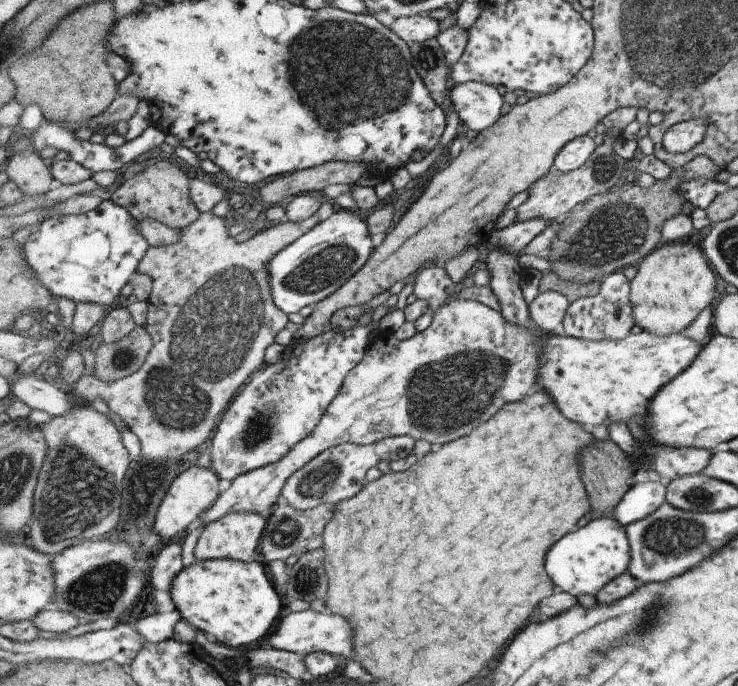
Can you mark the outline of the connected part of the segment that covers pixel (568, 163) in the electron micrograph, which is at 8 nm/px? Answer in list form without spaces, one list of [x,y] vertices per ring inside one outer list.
[[[583,135],[577,139],[570,140],[558,152],[553,168],[561,172],[569,172],[576,168],[581,168],[591,158],[596,148],[597,144],[593,140],[593,135]]]

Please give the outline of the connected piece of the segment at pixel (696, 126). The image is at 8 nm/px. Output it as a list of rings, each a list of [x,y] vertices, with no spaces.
[[[703,116],[692,121],[673,125],[664,136],[663,144],[671,154],[686,153],[695,148],[707,132],[708,119]]]

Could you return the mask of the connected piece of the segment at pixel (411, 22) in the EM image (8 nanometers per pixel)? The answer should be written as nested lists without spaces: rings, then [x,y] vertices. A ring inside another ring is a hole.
[[[429,14],[401,17],[395,19],[389,27],[410,44],[437,39],[442,32],[440,20]]]

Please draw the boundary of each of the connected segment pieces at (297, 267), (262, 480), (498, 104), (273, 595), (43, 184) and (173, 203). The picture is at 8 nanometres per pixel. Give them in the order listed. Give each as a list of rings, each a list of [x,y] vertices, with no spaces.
[[[336,208],[328,219],[270,260],[274,301],[283,312],[300,313],[309,305],[321,303],[366,266],[376,249],[366,218],[357,208]]]
[[[459,299],[451,301],[448,305],[440,308],[434,316],[429,327],[424,332],[417,333],[414,337],[407,340],[399,340],[396,333],[388,330],[381,331],[373,338],[366,355],[363,360],[350,372],[346,378],[345,384],[342,386],[341,391],[335,397],[333,403],[330,404],[329,410],[323,415],[322,422],[318,424],[315,432],[309,435],[303,442],[295,446],[285,458],[279,460],[278,463],[270,464],[267,467],[261,467],[257,470],[248,472],[246,475],[241,475],[239,478],[232,482],[232,485],[223,492],[217,499],[217,502],[207,511],[205,511],[199,518],[197,523],[204,523],[204,529],[208,524],[214,523],[216,520],[222,519],[223,516],[229,515],[230,512],[258,512],[264,517],[268,517],[272,512],[274,506],[281,501],[282,490],[286,486],[286,482],[300,469],[306,467],[314,458],[317,458],[322,452],[345,443],[357,443],[358,445],[370,445],[387,437],[404,437],[405,435],[413,437],[415,440],[427,440],[433,444],[447,444],[460,438],[466,437],[471,434],[475,428],[479,428],[481,424],[485,424],[487,420],[491,420],[507,403],[514,403],[523,400],[525,396],[533,394],[539,390],[538,376],[542,372],[542,352],[546,349],[542,348],[542,340],[550,337],[553,333],[545,332],[543,330],[535,331],[534,329],[527,329],[526,327],[518,327],[509,322],[501,311],[494,309],[488,304],[483,304],[477,299]]]
[[[467,81],[456,84],[450,92],[456,117],[477,133],[494,125],[503,114],[503,94],[495,86]]]
[[[227,558],[207,559],[206,562],[195,560],[175,577],[170,598],[184,622],[191,624],[197,630],[213,634],[217,642],[238,649],[239,646],[247,648],[257,640],[268,640],[280,623],[279,618],[283,612],[283,600],[277,594],[273,582],[269,580],[265,566],[259,564],[257,560],[250,563]]]
[[[35,148],[13,155],[7,161],[5,170],[10,180],[16,182],[27,197],[45,194],[57,184],[50,162],[41,158]]]
[[[163,157],[153,165],[146,166],[141,172],[126,177],[124,183],[111,195],[118,204],[125,207],[138,221],[149,219],[162,222],[176,229],[184,229],[202,215],[192,199],[191,179],[193,173],[176,160]]]

